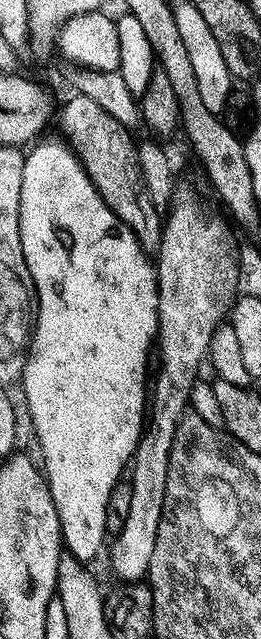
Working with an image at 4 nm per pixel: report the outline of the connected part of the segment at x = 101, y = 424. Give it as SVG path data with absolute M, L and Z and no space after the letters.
M38 141L29 148L24 161L24 181L20 181L20 241L24 249L26 264L34 282L36 292L36 322L32 327L30 350L26 356L26 368L22 371L20 388L26 394L26 407L30 410L30 423L34 426L34 435L38 438L38 447L42 450L42 463L46 482L50 484L52 501L62 530L62 542L65 550L80 563L89 564L90 559L98 555L102 547L102 538L108 535L106 529L106 510L108 497L112 489L123 478L128 464L133 460L138 439L144 430L144 412L148 407L148 375L146 379L146 354L151 354L152 344L158 333L158 281L156 267L148 260L147 252L142 250L138 239L108 209L100 193L92 185L82 162L74 156L65 142L42 143Z

